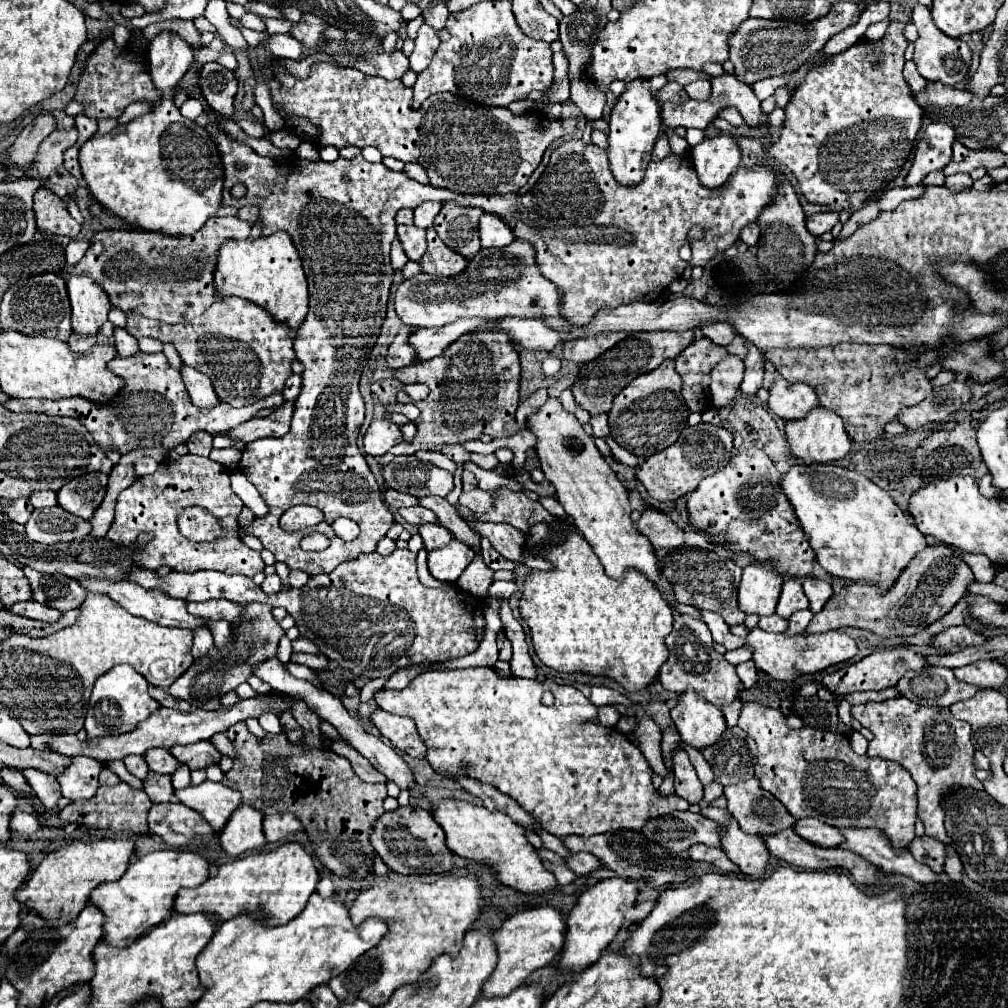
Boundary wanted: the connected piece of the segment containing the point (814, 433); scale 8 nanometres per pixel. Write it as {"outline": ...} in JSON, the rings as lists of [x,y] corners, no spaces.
{"outline":[[[819,406],[817,410],[811,410],[805,420],[797,422],[787,422],[787,442],[791,446],[791,456],[803,460],[801,464],[827,464],[845,458],[851,452],[851,440],[845,434],[841,418],[833,414],[831,410],[825,410]]]}

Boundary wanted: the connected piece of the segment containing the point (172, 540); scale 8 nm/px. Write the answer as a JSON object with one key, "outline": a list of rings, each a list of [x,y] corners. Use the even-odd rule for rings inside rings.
{"outline":[[[187,454],[181,460],[165,460],[159,464],[155,474],[137,478],[129,488],[125,488],[115,506],[115,520],[107,532],[107,538],[119,546],[133,546],[141,532],[153,532],[155,538],[147,542],[147,556],[133,556],[133,560],[143,568],[169,566],[175,572],[197,572],[197,570],[217,570],[225,574],[243,574],[253,578],[263,572],[265,562],[261,554],[247,548],[235,534],[227,534],[217,542],[191,542],[177,528],[177,514],[183,508],[201,506],[213,512],[223,528],[237,528],[237,516],[243,508],[241,498],[231,490],[229,470],[211,458],[201,458]]]}

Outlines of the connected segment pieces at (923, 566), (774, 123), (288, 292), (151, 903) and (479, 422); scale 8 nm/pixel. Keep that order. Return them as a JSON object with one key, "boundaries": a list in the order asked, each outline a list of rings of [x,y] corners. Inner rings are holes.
{"boundaries":[[[[927,546],[901,574],[889,594],[879,594],[875,586],[849,584],[839,594],[833,594],[819,614],[813,614],[807,628],[823,628],[823,632],[829,632],[835,628],[855,626],[881,638],[913,636],[919,628],[927,628],[935,620],[943,618],[967,594],[971,580],[973,572],[961,556],[953,554],[947,546]]],[[[775,108],[769,114],[769,136],[773,136],[775,132],[779,132],[781,124],[783,124],[783,118],[785,118],[785,110],[783,108]]],[[[285,232],[271,236],[261,236],[257,240],[227,240],[221,244],[219,262],[215,270],[215,288],[219,298],[239,296],[245,300],[255,300],[263,306],[275,322],[281,322],[289,328],[299,328],[307,316],[309,292],[307,278],[301,266],[301,258]]],[[[179,848],[179,850],[159,850],[129,864],[127,872],[107,884],[99,884],[89,894],[89,904],[97,906],[105,914],[103,942],[125,948],[143,936],[149,928],[165,922],[173,912],[173,900],[181,888],[197,888],[209,876],[209,862],[199,854]]],[[[483,330],[481,338],[463,334],[447,346],[441,356],[405,366],[395,372],[395,378],[403,386],[421,382],[431,388],[429,396],[423,402],[417,402],[421,416],[415,420],[415,438],[391,448],[389,452],[394,452],[396,456],[413,455],[419,450],[437,450],[437,446],[443,444],[465,444],[469,440],[479,440],[483,434],[505,438],[519,432],[515,422],[521,380],[519,354],[509,338],[499,330]],[[503,338],[507,342],[503,342]]]]}

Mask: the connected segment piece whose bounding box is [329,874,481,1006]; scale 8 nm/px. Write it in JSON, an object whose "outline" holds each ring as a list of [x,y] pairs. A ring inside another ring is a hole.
{"outline":[[[439,874],[379,878],[371,890],[359,892],[349,908],[349,918],[353,918],[355,924],[361,924],[365,918],[381,918],[389,926],[389,932],[375,948],[357,958],[349,970],[329,980],[333,994],[343,1004],[365,1000],[371,1006],[381,1006],[397,988],[421,982],[421,974],[429,970],[437,956],[459,954],[467,928],[479,916],[479,902],[479,884],[473,876]]]}

